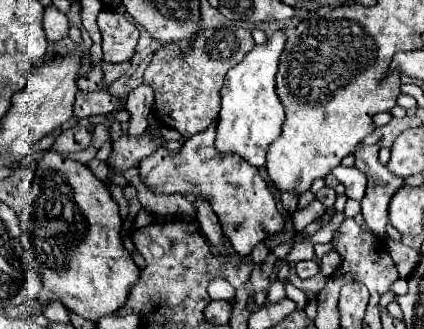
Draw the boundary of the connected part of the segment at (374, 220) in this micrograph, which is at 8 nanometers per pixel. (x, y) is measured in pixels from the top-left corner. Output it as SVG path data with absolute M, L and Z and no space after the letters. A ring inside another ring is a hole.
M359 146L355 150L355 166L359 170L363 170L369 178L367 192L361 200L363 220L375 236L383 238L383 236L387 236L385 226L389 222L389 200L403 186L403 178L391 174L377 160L377 146ZM357 154L363 154L363 160L359 160Z

